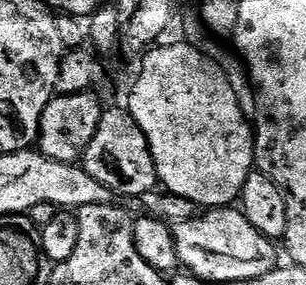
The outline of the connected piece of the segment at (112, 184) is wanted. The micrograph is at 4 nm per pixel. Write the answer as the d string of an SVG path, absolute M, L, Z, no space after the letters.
M124 108L102 112L95 139L85 149L83 168L95 183L116 196L118 193L121 197L141 197L159 185L147 135L143 135L139 123Z

